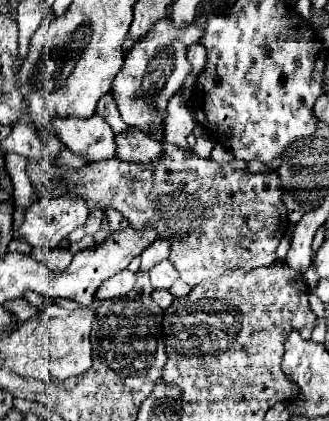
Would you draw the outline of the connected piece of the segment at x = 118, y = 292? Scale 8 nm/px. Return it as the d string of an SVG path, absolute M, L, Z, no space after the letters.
M123 269L121 273L117 273L117 275L113 275L109 281L105 281L105 283L101 285L101 289L97 289L97 297L99 297L99 299L115 299L115 297L127 295L127 293L135 287L137 275L139 275L139 273L135 273L135 271Z

